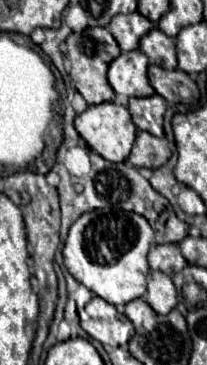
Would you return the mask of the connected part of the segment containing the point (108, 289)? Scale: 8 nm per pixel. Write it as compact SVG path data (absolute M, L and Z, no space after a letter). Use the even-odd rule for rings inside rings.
M102 208L82 214L70 228L64 244L64 264L70 274L114 306L124 306L146 294L146 276L150 272L146 254L154 242L154 230L148 220L136 212Z

